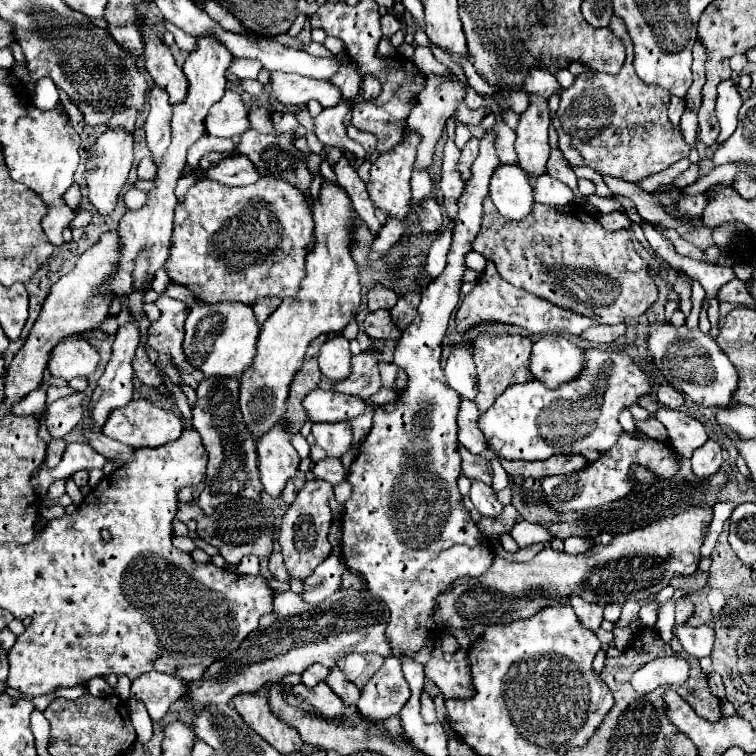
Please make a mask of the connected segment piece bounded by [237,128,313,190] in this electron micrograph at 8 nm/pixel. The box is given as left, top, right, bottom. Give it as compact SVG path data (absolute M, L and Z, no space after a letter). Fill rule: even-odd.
M249 128L243 136L241 142L237 144L237 150L245 154L257 168L261 176L273 176L279 180L285 180L293 184L299 190L309 190L311 188L311 172L305 162L305 156L295 148L295 136L293 132L281 132L281 134L259 134L257 130Z

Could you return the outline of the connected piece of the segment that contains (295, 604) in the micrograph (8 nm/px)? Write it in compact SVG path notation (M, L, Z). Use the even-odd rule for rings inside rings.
M341 588L331 598L327 598L321 604L315 604L315 606L305 604L299 594L283 592L283 594L275 596L273 612L261 616L259 628L253 630L233 654L229 654L223 660L213 662L205 670L201 680L189 682L189 692L183 696L183 700L187 704L191 704L193 710L203 710L209 704L231 702L239 694L255 694L255 692L259 692L259 688L263 688L263 684L279 682L285 674L291 674L291 672L301 674L313 662L321 662L327 668L333 668L335 662L341 656L351 654L351 652L359 652L359 654L375 652L379 656L389 656L391 654L389 642L385 638L379 638L379 632L383 634L387 622L389 622L389 610L385 608L385 604L379 598L375 598L367 590L345 590L345 588Z

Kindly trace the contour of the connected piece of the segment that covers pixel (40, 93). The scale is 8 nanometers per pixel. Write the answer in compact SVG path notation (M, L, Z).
M43 78L41 82L37 80L37 84L33 88L33 106L39 110L56 109L63 114L64 110L59 105L59 92L57 92L57 86L53 84L53 80L49 80L49 78Z

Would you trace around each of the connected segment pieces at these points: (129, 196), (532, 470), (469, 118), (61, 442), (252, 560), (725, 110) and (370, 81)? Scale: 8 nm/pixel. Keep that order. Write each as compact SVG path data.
M135 187L128 190L124 196L124 202L127 210L137 210L148 200L148 193Z
M557 454L551 456L549 460L543 462L529 462L525 464L525 460L499 460L501 466L505 468L507 474L515 476L533 476L533 478L545 478L545 476L555 476L555 474L573 474L579 472L583 468L587 468L587 458L585 456L575 456L575 454Z
M461 104L461 108L457 110L457 120L463 122L463 124L467 124L467 126L479 126L481 120L485 118L485 112L487 112L485 108L471 110L471 108L467 108L465 104Z
M51 438L49 442L49 448L47 448L47 460L45 460L45 466L47 468L55 468L63 456L63 450L65 450L65 438Z
M246 556L236 567L236 572L243 575L260 575L260 563L259 559L254 556Z
M723 80L717 88L717 120L721 124L721 134L717 142L725 142L737 128L737 112L741 108L743 100L737 92L737 86L733 80Z
M365 74L365 78L363 78L363 82L361 82L361 92L363 92L363 98L365 100L373 100L377 94L379 94L379 90L381 90L381 84L379 84L379 80L375 78L375 76L369 76L369 74Z

